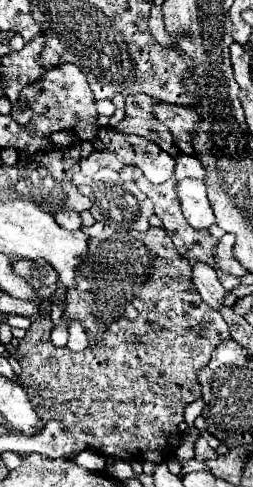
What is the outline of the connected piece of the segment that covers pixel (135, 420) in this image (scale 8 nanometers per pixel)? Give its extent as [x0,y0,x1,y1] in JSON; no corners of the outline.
[16,222,230,464]

